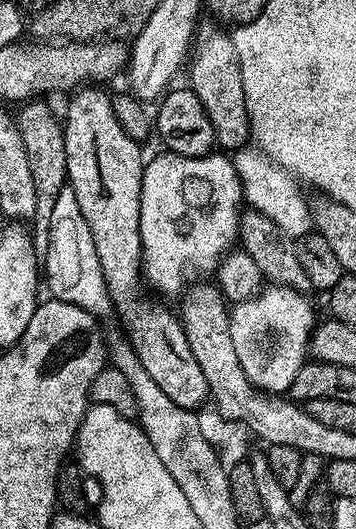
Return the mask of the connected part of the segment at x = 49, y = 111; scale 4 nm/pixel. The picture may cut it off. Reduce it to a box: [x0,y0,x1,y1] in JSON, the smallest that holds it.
[16,99,69,262]

